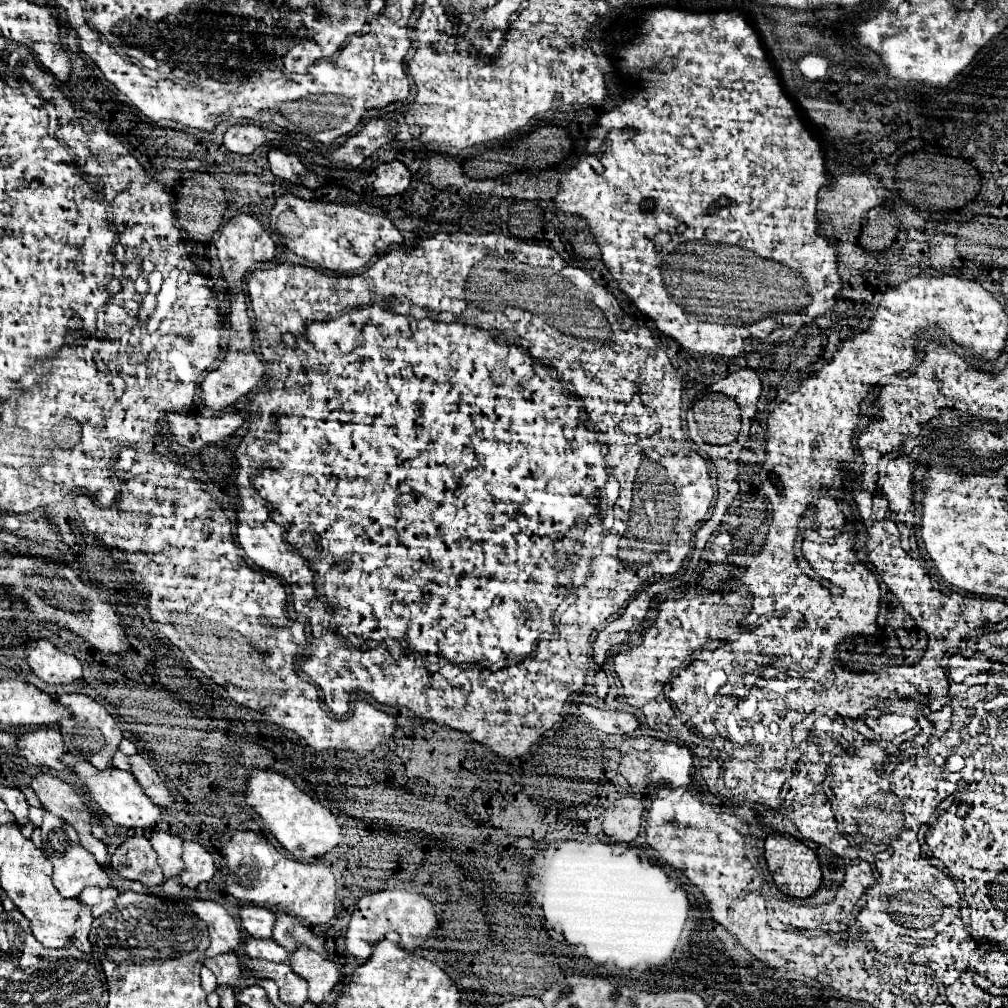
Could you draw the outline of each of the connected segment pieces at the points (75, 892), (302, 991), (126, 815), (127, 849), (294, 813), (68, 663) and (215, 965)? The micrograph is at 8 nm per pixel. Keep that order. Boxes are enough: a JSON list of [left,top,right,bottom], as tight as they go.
[[42,813,110,899],[242,959,308,1007],[62,753,162,829],[112,837,164,887],[242,771,342,861],[26,639,82,685],[204,953,242,987]]

